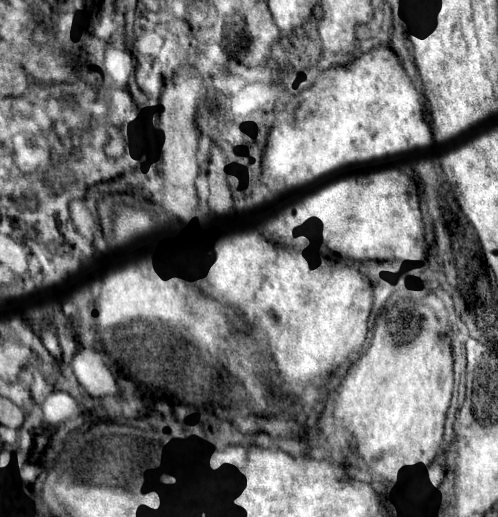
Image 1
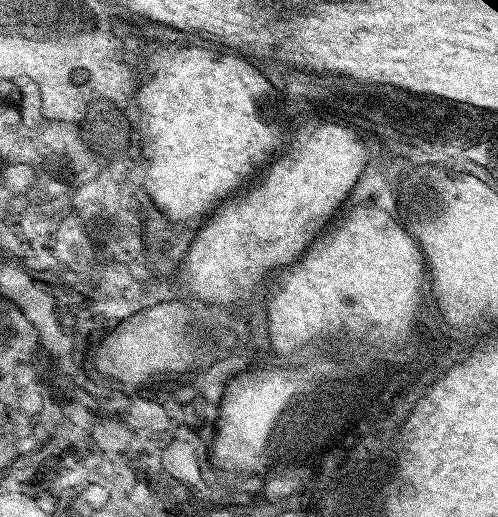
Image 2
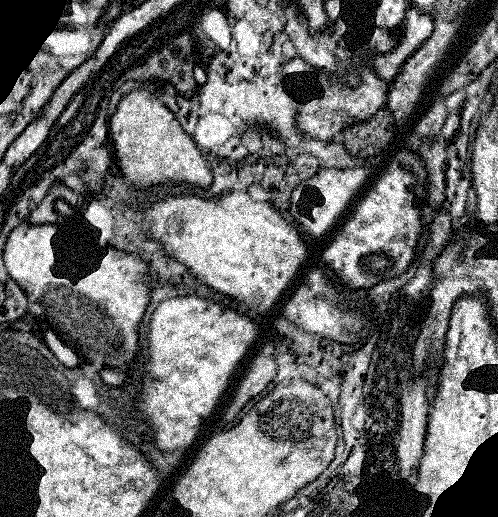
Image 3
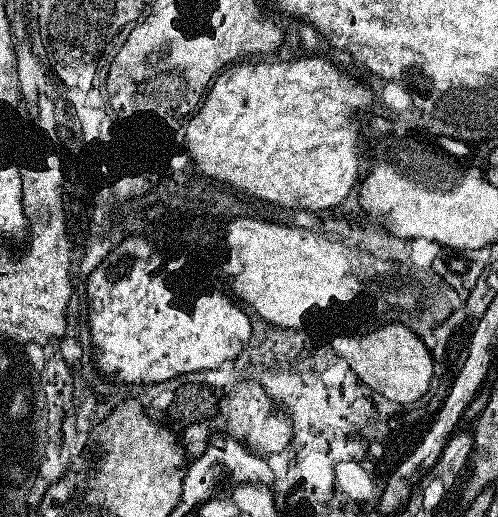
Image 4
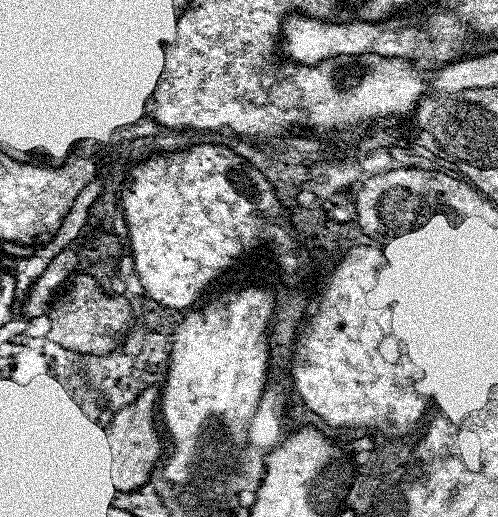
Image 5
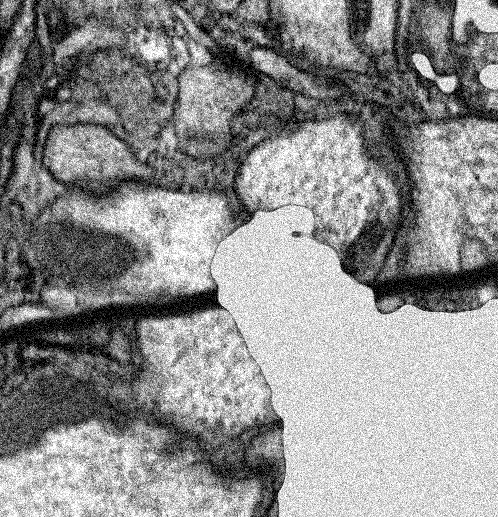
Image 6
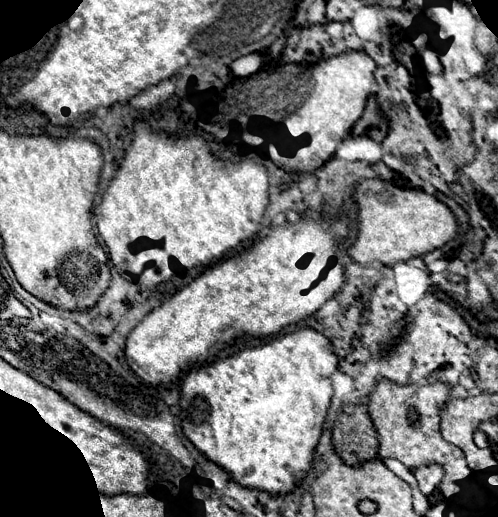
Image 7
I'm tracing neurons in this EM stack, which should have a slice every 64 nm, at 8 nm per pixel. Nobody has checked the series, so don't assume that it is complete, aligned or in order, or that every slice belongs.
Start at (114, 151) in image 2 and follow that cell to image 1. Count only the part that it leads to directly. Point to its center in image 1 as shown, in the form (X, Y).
(297, 49)

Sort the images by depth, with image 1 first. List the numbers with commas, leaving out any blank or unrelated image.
1, 2, 7, 3, 4, 5, 6

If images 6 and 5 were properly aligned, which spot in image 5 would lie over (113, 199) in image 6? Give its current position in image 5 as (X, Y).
(168, 437)

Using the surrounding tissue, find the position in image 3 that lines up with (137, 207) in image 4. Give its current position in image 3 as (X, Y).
(331, 325)

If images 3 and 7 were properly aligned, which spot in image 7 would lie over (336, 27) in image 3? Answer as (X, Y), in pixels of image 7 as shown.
(459, 433)

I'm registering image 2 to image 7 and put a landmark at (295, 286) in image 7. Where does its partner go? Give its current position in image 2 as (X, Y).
(217, 264)

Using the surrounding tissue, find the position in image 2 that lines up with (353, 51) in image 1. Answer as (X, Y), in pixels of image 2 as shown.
(129, 73)

